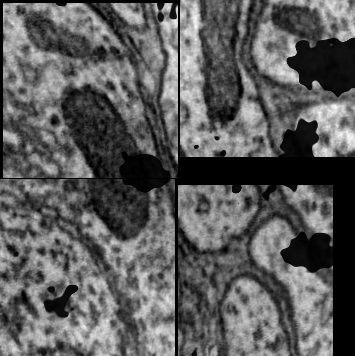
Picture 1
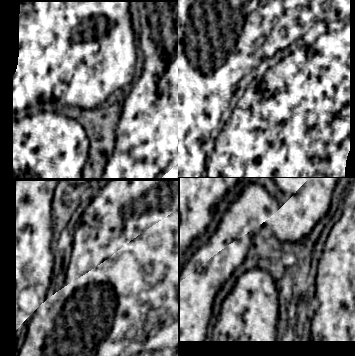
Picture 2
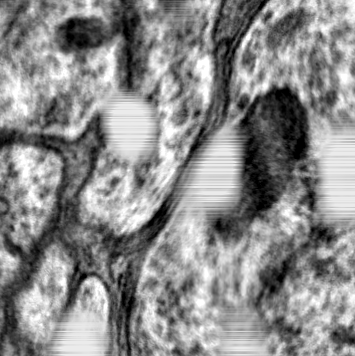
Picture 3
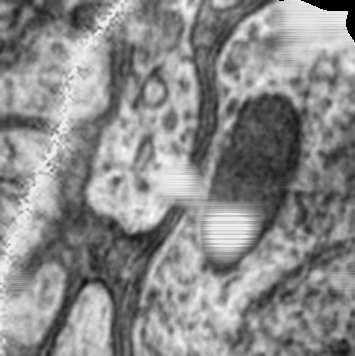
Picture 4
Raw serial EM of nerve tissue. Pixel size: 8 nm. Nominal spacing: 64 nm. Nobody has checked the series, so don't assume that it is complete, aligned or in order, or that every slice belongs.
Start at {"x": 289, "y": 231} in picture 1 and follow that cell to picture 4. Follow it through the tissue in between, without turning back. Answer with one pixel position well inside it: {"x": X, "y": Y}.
{"x": 29, "y": 318}

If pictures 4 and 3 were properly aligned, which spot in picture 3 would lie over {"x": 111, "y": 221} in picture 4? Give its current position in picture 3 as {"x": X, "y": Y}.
{"x": 102, "y": 222}

